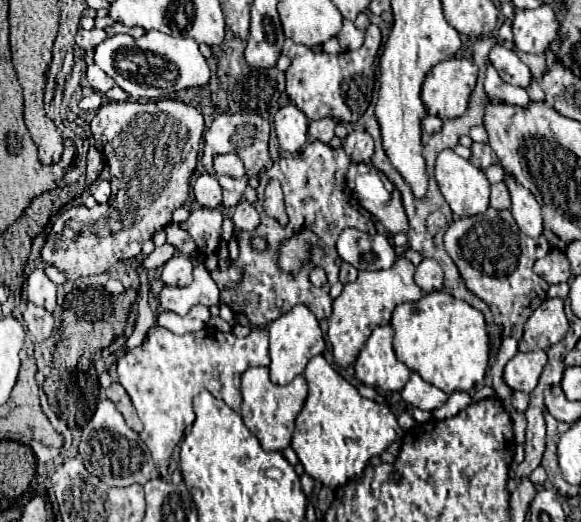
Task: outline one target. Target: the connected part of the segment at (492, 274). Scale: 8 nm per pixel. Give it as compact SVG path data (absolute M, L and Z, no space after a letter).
M489 207L481 215L453 221L445 231L443 241L447 255L453 259L461 279L465 281L465 287L489 305L495 325L503 327L503 337L521 341L523 327L533 313L533 297L535 305L539 305L547 295L547 283L531 271L535 259L549 251L547 239L525 235L517 227L511 211Z

